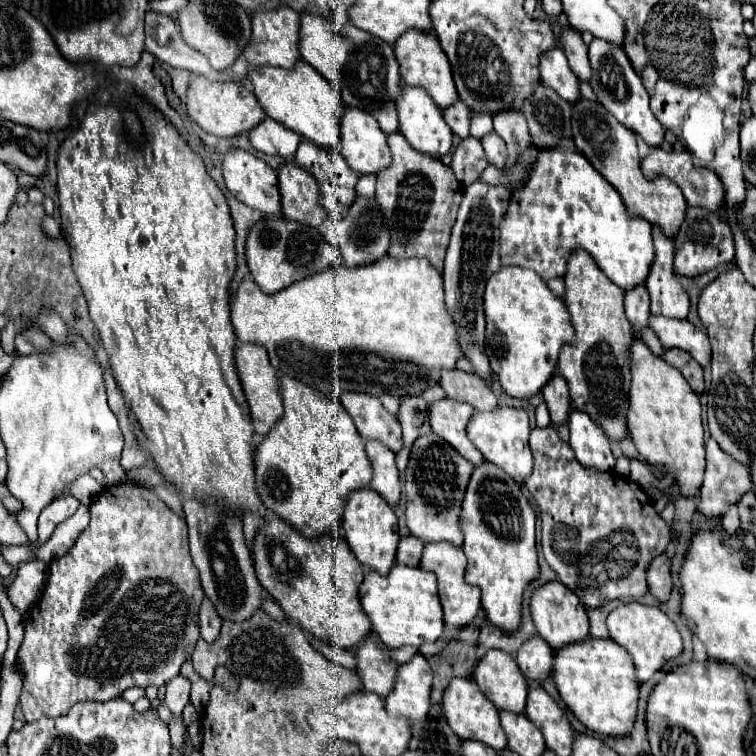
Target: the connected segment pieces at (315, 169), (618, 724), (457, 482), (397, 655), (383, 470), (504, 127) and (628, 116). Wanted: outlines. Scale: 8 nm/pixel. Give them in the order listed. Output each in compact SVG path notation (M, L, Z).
M303 141L303 143L299 145L297 153L295 153L295 161L297 161L301 167L305 167L307 171L311 171L313 177L317 179L317 183L319 183L319 187L321 187L321 205L329 211L329 219L331 219L331 221L341 219L341 217L349 211L351 203L355 201L355 185L357 185L357 181L361 179L361 175L355 173L355 171L347 165L347 161L343 161L341 149L339 149L339 147L335 147L335 149L323 149L323 147L319 147L319 145L311 145L309 141Z
M587 637L585 641L555 649L551 677L565 705L587 729L613 737L627 735L633 729L639 681L635 679L629 653L615 641Z
M435 433L415 439L405 469L405 517L411 535L419 537L425 543L449 541L461 547L463 533L459 529L459 511L471 471L473 465L467 463L457 449L451 449L451 445L447 445L447 441L443 441Z
M404 646L399 649L390 649L385 647L385 649L389 652L390 656L399 664L409 662L413 655L419 651L418 648L413 646Z
M367 441L365 449L373 465L371 489L377 491L391 507L395 507L401 493L399 471L395 467L395 453L391 453L385 445L379 445L379 441Z
M507 109L503 113L495 113L493 115L493 125L495 125L495 131L507 143L509 159L507 159L505 171L509 171L513 167L513 163L517 161L519 153L527 151L529 145L531 145L531 137L529 137L529 129L527 129L525 117L517 109Z
M593 39L589 45L589 61L591 61L591 69L593 69L591 87L593 87L593 93L597 95L599 103L603 103L603 107L609 113L613 113L617 117L617 121L627 125L631 131L639 133L651 147L659 147L659 143L663 141L665 129L653 115L653 111L649 107L649 93L647 93L641 77L635 73L623 47L611 45L609 41L603 41L603 39Z

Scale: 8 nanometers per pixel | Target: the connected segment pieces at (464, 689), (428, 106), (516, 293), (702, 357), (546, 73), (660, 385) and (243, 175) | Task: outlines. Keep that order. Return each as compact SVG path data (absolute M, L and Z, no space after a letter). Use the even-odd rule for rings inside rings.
M455 677L449 681L447 689L443 691L443 715L449 723L449 727L461 737L461 739L477 739L489 747L493 747L495 751L503 751L507 747L505 741L505 733L501 729L499 723L499 715L495 705L491 705L491 701L485 699L485 695L477 689L475 681L469 677Z
M401 87L399 101L395 101L395 107L399 115L399 131L405 135L413 149L419 149L421 153L427 153L431 157L441 157L451 149L451 129L445 123L441 109L431 101L429 93L423 87Z
M501 267L499 273L493 273L493 277L485 285L485 295L483 295L483 311L486 320L486 347L489 353L493 351L493 361L491 369L497 375L499 383L511 397L519 399L529 399L535 393L543 389L543 385L551 379L553 371L557 369L557 357L559 349L563 343L573 343L575 335L571 329L569 313L559 297L555 297L545 281L535 275L531 269L523 267Z
M649 315L649 327L657 333L663 349L683 349L691 353L691 357L705 367L711 359L711 345L707 335L697 329L693 323L677 321L677 319L667 319L667 317L653 317Z
M553 47L541 55L539 73L541 73L541 81L547 87L555 89L565 101L573 103L579 97L579 87L577 87L579 79L569 69L567 57L561 47Z
M633 339L631 347L631 391L627 407L627 429L641 457L661 473L675 473L683 495L695 495L703 483L705 443L701 423L701 403L679 369L655 357L651 349Z
M229 149L223 157L223 177L227 183L227 189L245 205L259 209L265 215L279 215L281 211L281 199L277 189L277 173L257 155L245 151L245 149Z

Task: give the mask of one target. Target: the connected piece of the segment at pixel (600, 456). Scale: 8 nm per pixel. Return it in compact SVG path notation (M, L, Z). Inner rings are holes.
M571 407L569 431L569 445L573 447L581 465L595 467L601 471L611 471L615 467L609 437L599 429L599 423L595 423L587 413Z

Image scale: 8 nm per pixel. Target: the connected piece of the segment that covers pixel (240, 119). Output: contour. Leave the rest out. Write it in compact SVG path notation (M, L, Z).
M193 75L193 81L189 83L187 113L205 133L217 137L239 135L253 129L259 121L265 119L265 113L259 107L249 85L243 85L241 81L207 81L203 75Z

